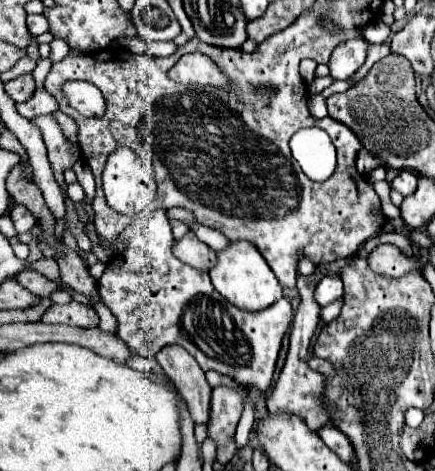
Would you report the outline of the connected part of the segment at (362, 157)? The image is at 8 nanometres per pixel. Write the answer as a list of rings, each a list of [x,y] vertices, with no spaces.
[[[361,149],[359,151],[359,155],[357,155],[357,171],[363,175],[363,173],[369,173],[371,169],[375,169],[375,167],[379,167],[379,165],[383,165],[373,153],[369,153],[369,151],[365,151],[365,149]]]

